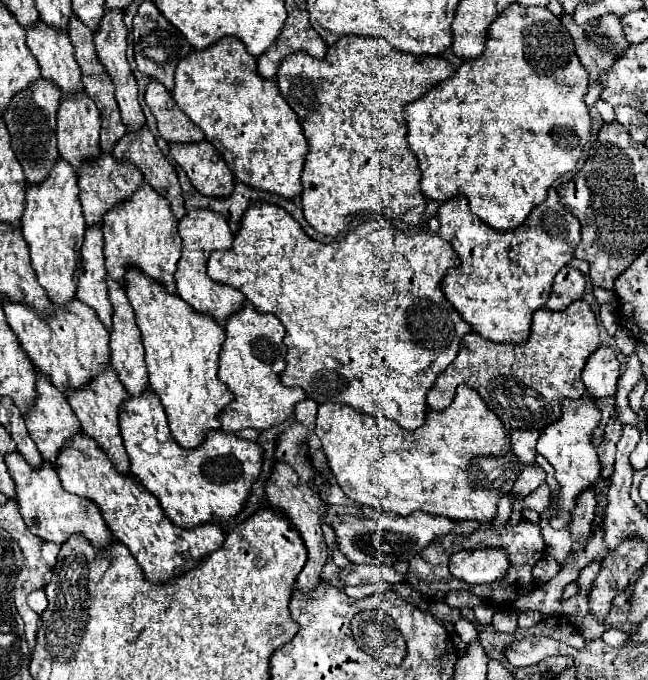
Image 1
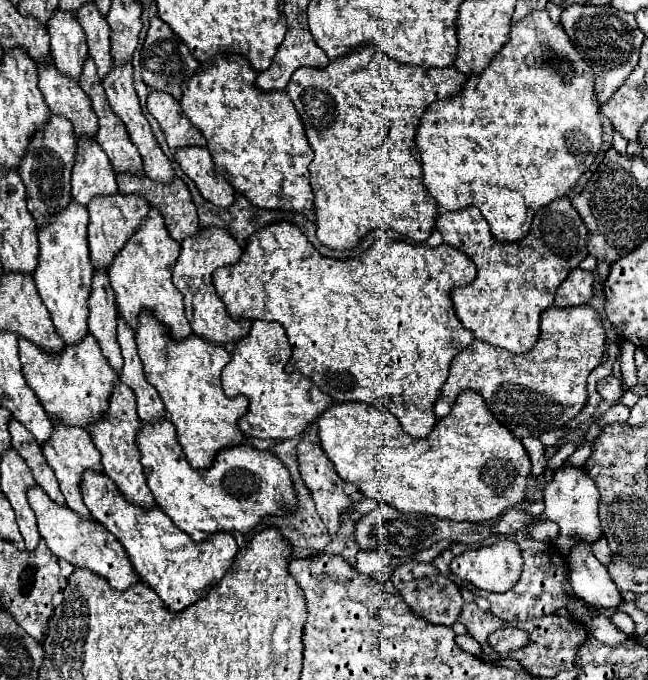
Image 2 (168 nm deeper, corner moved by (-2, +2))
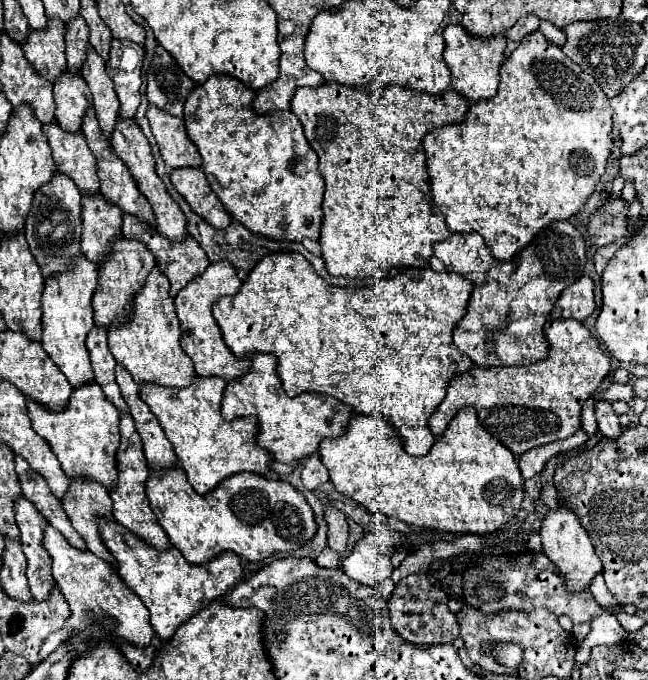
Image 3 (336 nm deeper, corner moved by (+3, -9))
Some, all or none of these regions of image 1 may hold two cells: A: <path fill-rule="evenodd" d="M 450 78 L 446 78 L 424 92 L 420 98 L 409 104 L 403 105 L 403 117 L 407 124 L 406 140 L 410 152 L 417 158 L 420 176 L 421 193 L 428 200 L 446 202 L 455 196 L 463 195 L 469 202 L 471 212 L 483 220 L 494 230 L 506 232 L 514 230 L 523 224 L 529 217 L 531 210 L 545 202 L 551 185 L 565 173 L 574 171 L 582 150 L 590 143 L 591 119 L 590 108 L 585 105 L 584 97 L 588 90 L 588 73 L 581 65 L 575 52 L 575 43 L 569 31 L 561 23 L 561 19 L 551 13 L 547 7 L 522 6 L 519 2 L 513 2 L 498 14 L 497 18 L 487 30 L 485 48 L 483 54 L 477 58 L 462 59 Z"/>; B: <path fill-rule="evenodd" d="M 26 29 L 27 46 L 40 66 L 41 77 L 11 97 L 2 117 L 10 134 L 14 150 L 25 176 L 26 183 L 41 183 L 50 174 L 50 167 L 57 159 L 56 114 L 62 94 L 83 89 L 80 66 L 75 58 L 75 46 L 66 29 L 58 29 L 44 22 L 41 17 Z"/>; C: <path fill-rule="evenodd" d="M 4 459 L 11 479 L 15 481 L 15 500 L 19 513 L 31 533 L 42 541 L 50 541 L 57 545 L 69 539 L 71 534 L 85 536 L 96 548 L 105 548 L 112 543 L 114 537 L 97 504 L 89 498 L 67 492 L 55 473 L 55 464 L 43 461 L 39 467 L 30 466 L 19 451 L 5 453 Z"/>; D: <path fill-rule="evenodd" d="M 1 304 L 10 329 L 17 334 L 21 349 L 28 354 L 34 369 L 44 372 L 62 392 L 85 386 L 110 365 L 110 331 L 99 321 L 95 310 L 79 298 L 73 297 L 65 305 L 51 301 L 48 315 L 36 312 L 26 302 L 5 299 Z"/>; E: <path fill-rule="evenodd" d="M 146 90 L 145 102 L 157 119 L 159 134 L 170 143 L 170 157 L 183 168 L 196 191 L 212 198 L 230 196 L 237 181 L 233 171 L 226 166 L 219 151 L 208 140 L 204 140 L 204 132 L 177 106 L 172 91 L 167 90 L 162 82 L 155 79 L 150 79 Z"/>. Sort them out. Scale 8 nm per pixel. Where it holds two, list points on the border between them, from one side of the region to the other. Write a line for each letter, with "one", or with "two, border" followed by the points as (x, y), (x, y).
A: one
B: two, border (41, 77), (51, 80), (62, 93)
C: one
D: one
E: two, border (203, 139), (191, 142), (170, 143)

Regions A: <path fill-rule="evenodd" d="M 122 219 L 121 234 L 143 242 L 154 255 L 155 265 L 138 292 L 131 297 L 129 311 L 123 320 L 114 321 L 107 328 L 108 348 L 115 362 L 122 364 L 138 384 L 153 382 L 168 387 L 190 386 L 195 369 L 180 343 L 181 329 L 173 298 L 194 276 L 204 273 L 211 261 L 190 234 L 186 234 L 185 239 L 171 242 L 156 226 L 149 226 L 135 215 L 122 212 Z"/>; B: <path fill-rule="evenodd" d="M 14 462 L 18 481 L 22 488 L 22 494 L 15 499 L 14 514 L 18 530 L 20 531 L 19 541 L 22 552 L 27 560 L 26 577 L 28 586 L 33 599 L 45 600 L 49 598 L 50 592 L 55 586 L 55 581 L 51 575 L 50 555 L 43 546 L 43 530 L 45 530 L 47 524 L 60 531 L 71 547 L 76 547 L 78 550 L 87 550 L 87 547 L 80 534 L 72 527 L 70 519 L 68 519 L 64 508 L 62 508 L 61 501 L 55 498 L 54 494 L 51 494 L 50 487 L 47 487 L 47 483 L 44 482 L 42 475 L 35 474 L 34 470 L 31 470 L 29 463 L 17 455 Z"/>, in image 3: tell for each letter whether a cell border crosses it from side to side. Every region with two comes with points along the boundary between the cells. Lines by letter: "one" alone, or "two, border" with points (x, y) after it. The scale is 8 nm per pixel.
A: two, border (155, 264), (167, 278), (169, 294), (173, 297)
B: two, border (22, 494), (34, 505), (47, 523)

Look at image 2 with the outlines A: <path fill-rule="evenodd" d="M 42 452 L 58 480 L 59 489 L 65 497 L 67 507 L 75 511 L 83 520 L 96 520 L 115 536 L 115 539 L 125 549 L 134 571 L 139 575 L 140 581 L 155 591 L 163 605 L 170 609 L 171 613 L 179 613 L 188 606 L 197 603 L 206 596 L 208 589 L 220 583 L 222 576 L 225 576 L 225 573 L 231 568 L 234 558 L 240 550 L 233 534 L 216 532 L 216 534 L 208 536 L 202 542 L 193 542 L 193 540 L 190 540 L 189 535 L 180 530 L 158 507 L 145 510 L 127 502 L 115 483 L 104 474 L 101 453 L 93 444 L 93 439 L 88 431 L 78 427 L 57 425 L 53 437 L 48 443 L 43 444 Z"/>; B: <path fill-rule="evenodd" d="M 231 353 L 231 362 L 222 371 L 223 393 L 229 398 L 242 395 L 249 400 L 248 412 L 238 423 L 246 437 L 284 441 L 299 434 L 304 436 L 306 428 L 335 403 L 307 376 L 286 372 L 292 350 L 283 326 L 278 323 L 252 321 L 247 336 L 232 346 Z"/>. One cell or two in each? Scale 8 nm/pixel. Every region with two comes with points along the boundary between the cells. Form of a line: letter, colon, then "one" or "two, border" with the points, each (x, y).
A: two, border (103, 473), (88, 470), (81, 478), (80, 492), (82, 500), (94, 518)
B: one

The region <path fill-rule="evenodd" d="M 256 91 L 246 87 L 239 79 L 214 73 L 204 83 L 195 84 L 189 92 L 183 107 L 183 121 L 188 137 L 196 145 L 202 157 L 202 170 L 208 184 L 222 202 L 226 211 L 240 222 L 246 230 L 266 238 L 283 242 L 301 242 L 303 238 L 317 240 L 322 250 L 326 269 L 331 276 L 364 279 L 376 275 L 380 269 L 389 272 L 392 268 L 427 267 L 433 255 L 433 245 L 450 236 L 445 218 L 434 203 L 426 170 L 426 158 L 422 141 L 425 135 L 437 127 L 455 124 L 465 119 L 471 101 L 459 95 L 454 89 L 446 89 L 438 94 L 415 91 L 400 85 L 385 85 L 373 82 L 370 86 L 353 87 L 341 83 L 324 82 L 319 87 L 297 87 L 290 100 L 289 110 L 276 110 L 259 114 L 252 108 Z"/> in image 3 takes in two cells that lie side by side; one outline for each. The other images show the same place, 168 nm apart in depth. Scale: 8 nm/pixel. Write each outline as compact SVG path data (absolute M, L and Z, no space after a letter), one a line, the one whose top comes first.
M214 73L204 83L195 84L183 107L183 121L188 137L202 157L202 170L208 184L226 211L246 230L283 242L301 242L303 238L318 240L323 220L324 181L320 175L319 157L306 139L296 115L289 110L259 114L252 108L256 91L239 79Z
M324 82L319 87L297 87L289 104L289 112L300 120L310 147L319 157L325 185L323 220L317 241L328 273L364 279L376 275L380 269L388 273L392 268L427 267L434 243L447 239L450 230L433 200L422 141L437 127L462 122L471 101L451 88L430 94L379 82L360 87Z

